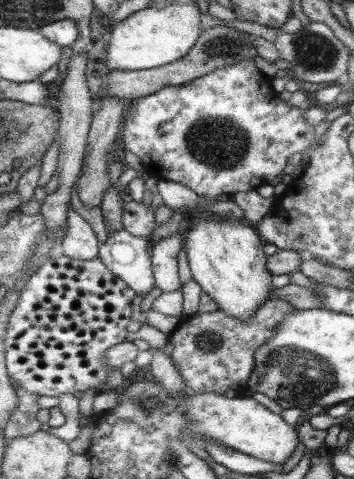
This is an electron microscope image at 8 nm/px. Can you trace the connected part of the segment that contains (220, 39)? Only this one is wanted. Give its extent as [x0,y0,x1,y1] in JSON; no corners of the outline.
[92,26,258,112]

